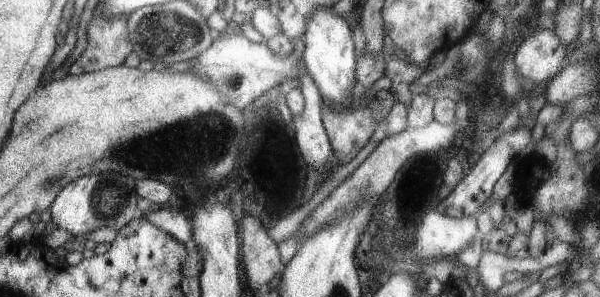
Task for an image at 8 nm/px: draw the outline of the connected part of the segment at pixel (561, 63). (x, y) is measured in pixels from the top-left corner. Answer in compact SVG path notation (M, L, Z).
M540 28L517 46L513 56L517 73L535 84L551 79L569 62L564 60L564 47L553 30Z

